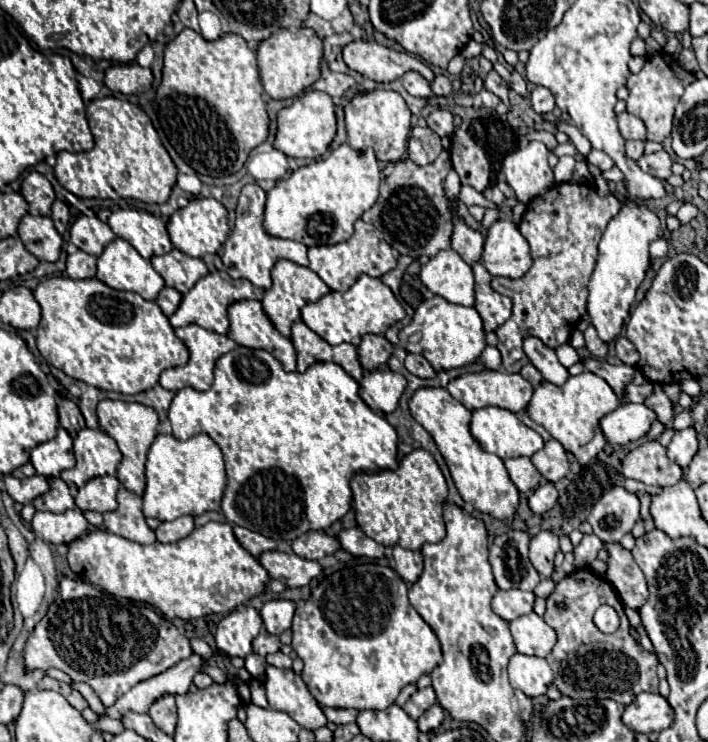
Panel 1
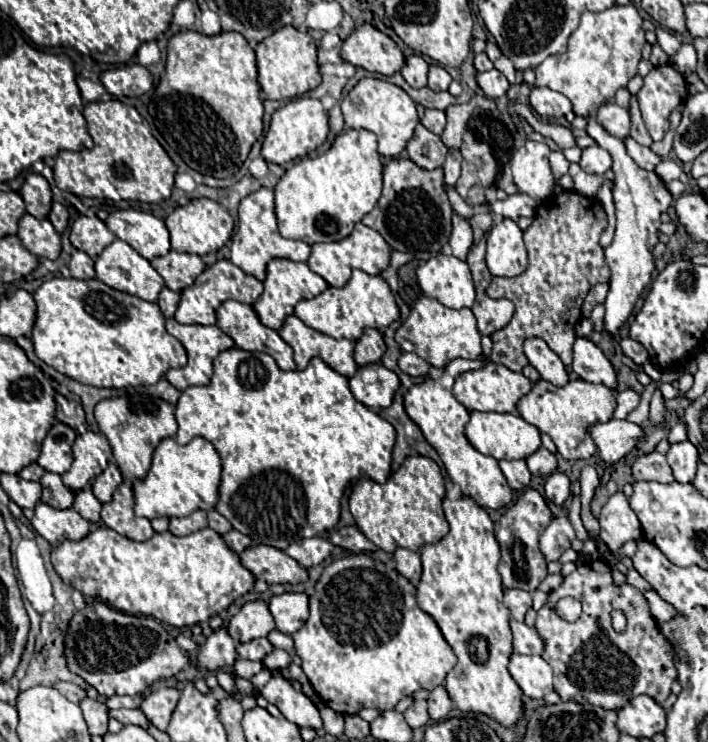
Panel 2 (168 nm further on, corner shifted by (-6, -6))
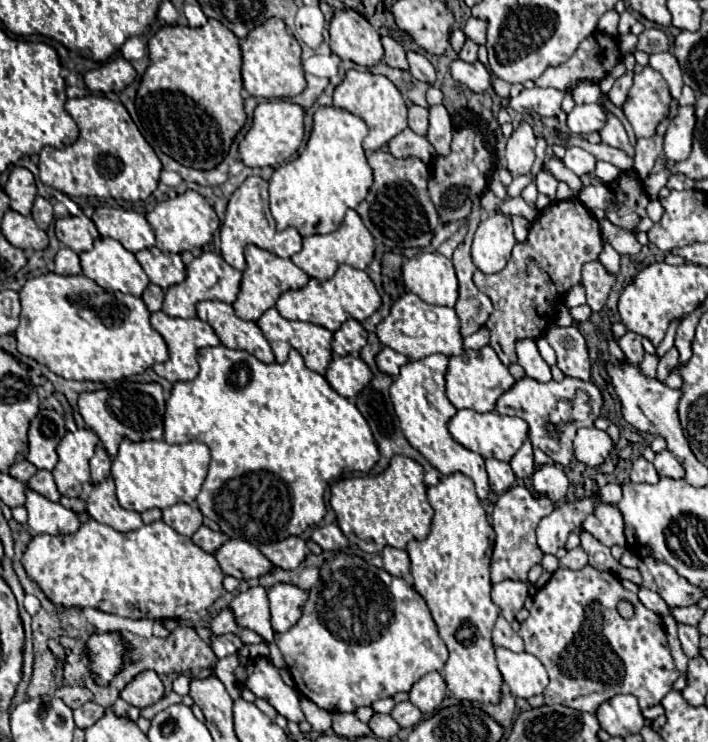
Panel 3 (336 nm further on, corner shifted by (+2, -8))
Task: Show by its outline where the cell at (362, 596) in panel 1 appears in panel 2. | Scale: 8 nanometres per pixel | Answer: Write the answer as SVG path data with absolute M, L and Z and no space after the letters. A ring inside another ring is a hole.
M353 554L329 564L315 584L309 606L309 620L291 638L295 640L295 652L303 660L301 668L313 690L321 696L325 706L339 714L357 714L361 708L393 710L401 698L411 696L417 690L441 686L447 672L457 664L457 658L435 620L419 608L415 586L397 570L367 554Z

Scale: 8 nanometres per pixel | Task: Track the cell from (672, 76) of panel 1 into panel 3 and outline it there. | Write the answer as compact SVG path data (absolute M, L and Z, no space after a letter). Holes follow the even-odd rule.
M645 66L635 74L633 86L623 104L623 114L631 122L637 138L655 136L657 124L669 112L669 86L659 72Z

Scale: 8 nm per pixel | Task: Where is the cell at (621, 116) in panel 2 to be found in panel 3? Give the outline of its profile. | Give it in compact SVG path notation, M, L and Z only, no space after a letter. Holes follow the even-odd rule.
M581 104L567 114L567 126L573 134L589 134L605 124L605 114L599 104Z

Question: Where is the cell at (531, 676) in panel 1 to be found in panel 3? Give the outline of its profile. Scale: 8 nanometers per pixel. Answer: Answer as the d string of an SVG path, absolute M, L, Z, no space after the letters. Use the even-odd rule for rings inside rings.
M497 648L497 664L503 674L503 682L517 698L531 698L535 694L543 694L543 690L547 688L547 672L533 654L517 654L507 648Z

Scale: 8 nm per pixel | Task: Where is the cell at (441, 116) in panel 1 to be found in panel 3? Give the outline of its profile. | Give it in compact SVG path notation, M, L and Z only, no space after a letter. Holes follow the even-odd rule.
M411 106L409 108L409 128L415 132L415 134L427 134L427 128L429 128L429 112L427 108L421 108L421 106Z

